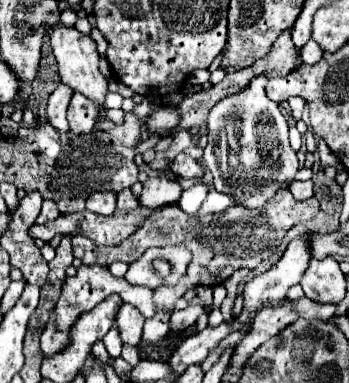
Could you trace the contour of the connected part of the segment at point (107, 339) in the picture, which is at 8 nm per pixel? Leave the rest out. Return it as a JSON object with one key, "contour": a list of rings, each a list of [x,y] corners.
{"contour":[[[116,316],[112,323],[112,330],[104,336],[104,346],[106,346],[108,354],[110,354],[110,358],[118,358],[118,354],[122,350],[122,342],[120,342],[120,334],[116,330]]]}

